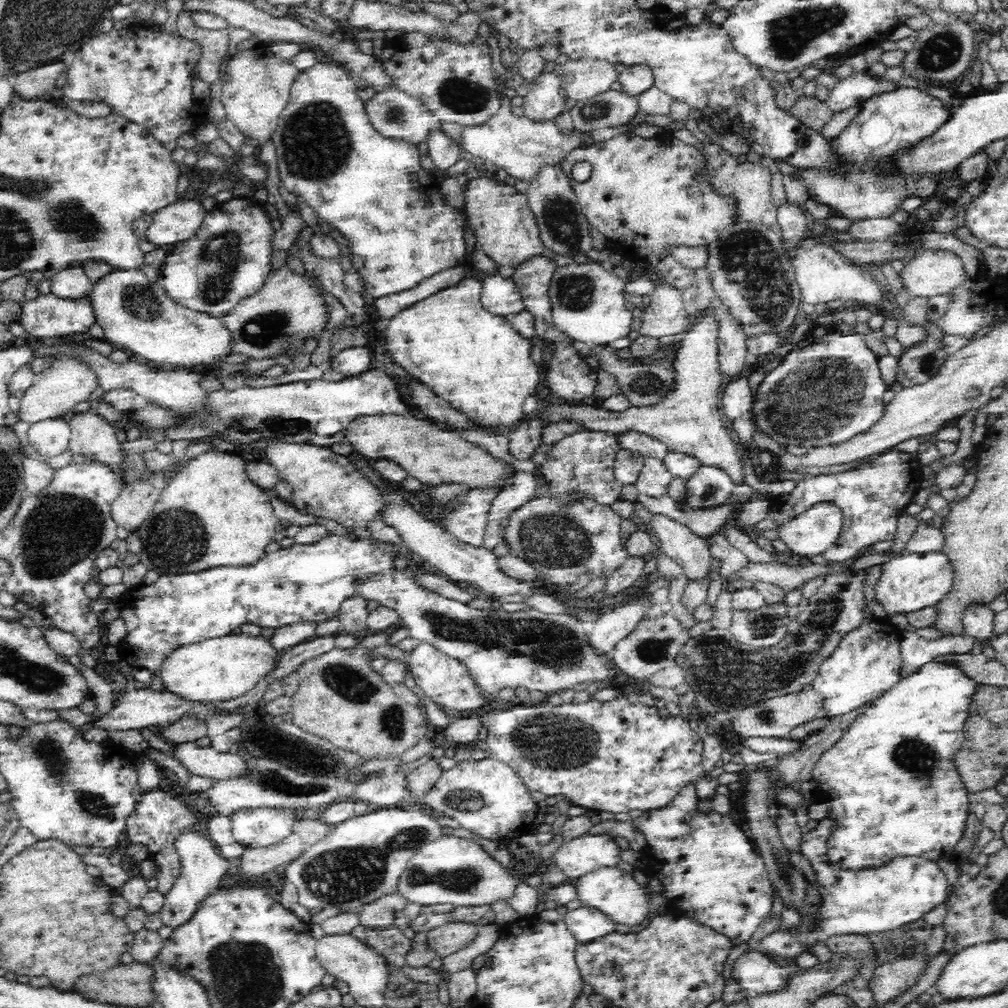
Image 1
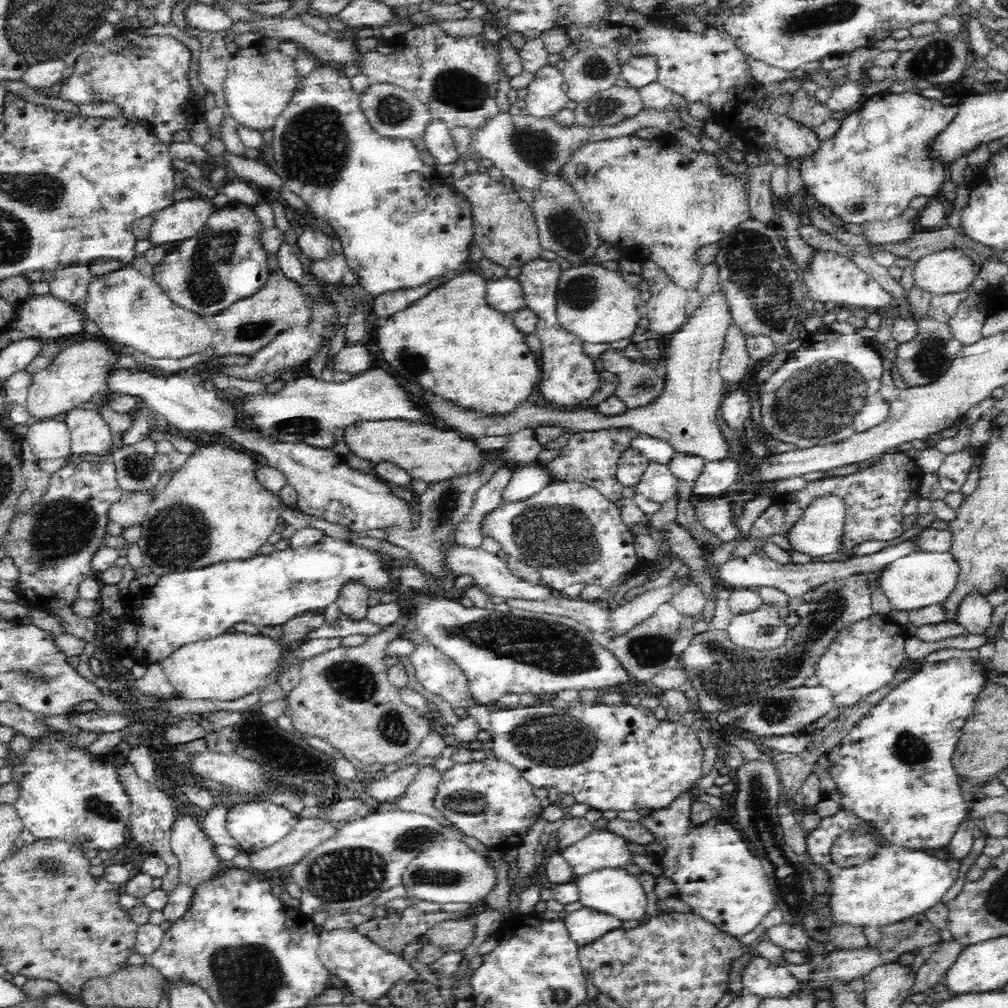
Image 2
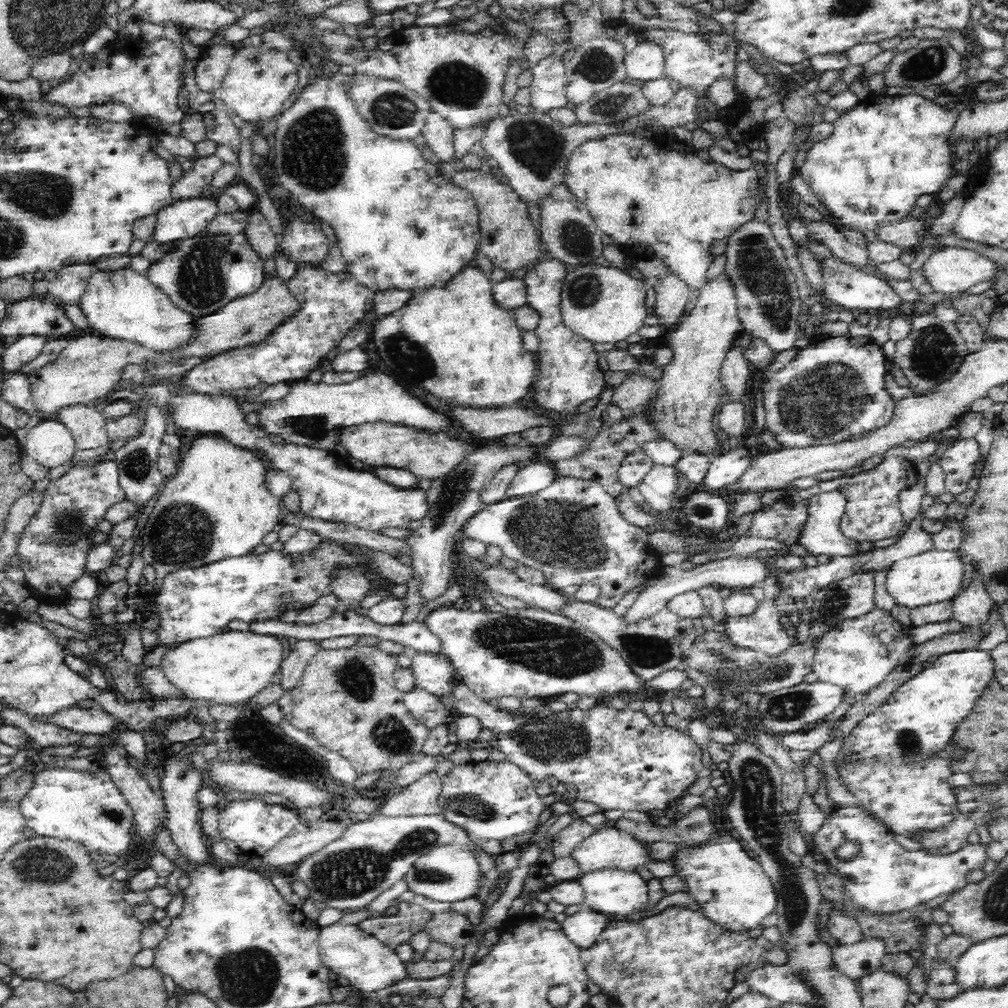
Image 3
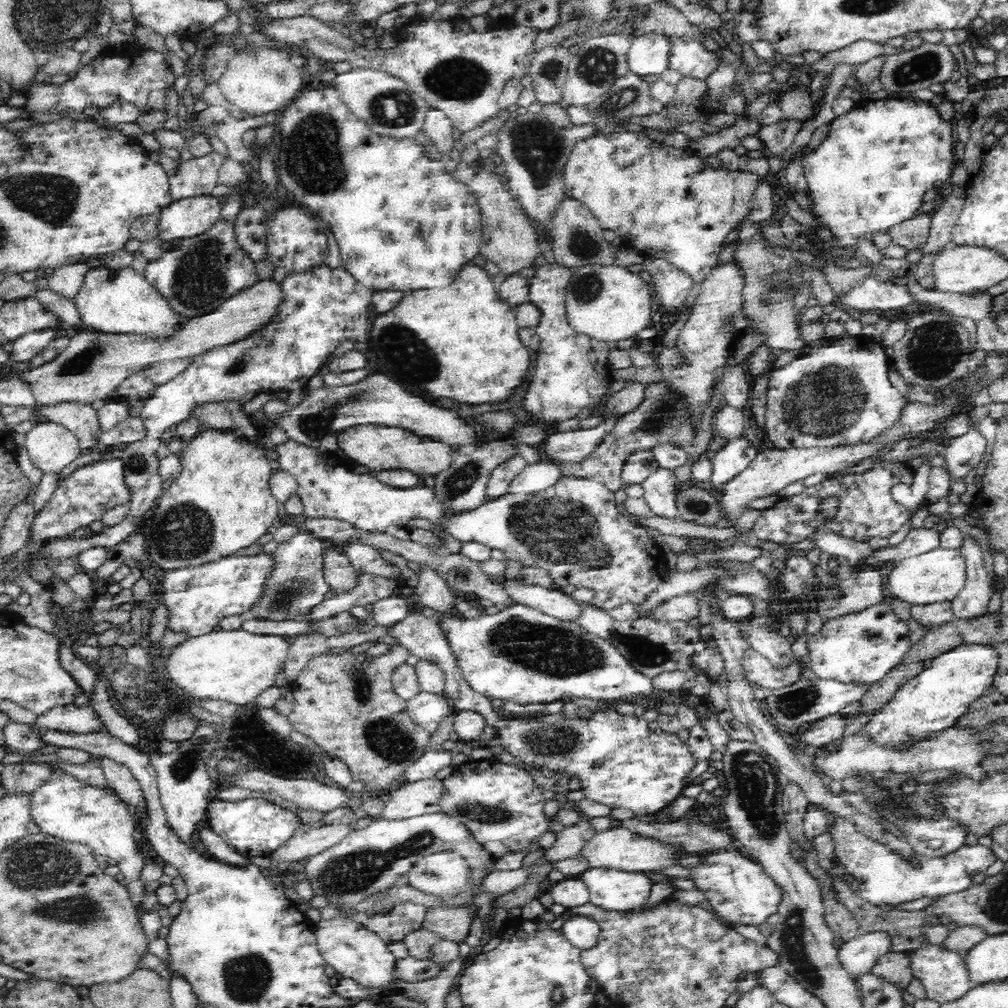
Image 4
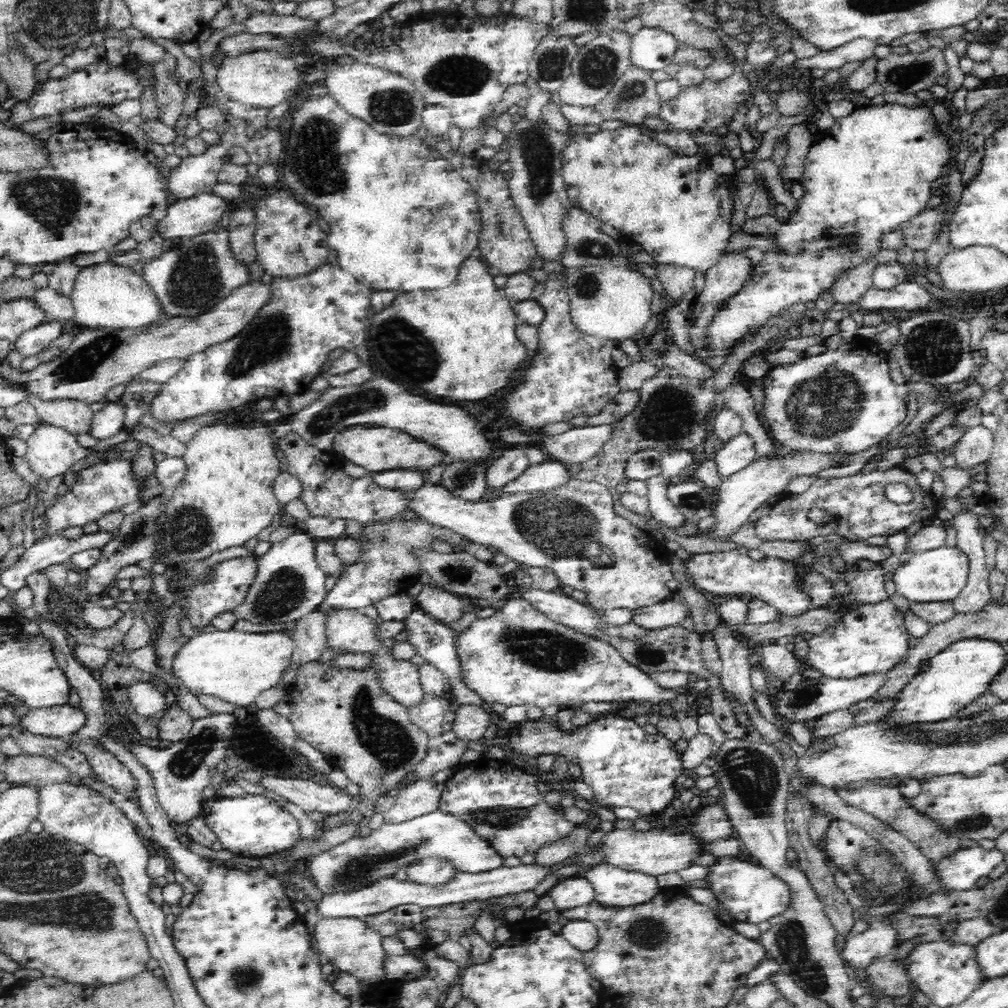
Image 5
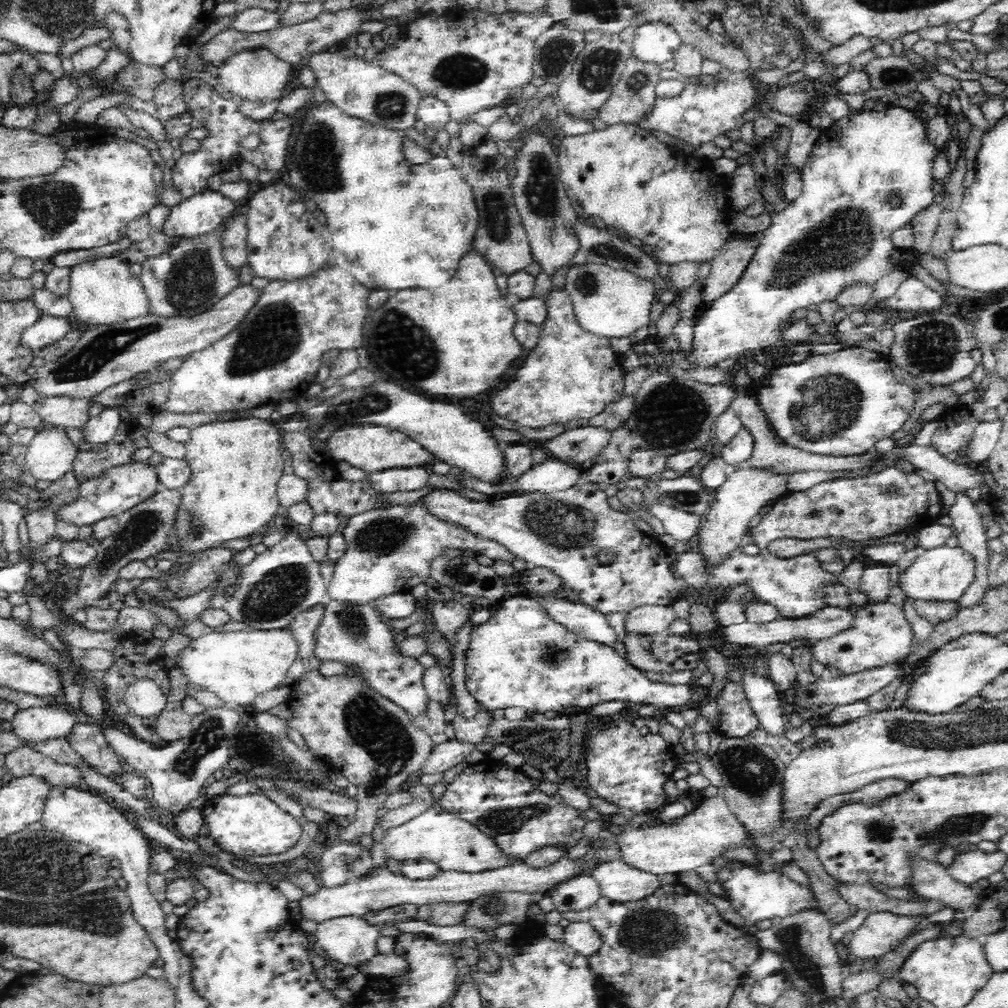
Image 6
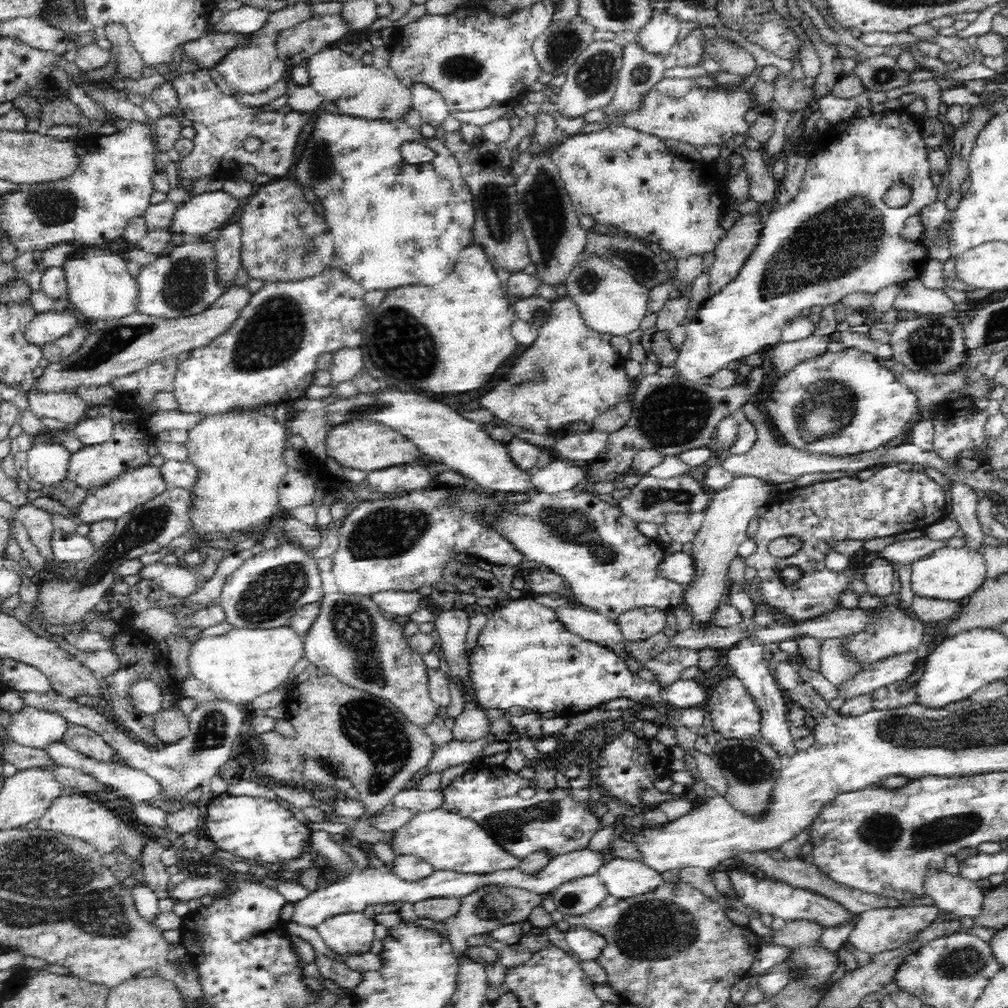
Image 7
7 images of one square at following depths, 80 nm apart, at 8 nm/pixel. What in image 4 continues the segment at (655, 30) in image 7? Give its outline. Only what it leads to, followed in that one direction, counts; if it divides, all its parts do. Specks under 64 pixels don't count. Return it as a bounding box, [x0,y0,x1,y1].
[627,33,670,77]

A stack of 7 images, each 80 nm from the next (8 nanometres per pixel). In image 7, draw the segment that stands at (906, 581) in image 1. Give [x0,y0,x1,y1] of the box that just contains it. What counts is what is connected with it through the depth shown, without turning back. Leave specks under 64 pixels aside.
[910,547,987,601]

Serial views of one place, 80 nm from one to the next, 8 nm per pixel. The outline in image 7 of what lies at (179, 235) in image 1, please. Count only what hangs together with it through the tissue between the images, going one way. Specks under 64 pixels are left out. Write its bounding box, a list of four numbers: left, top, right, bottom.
[169,189,242,239]

